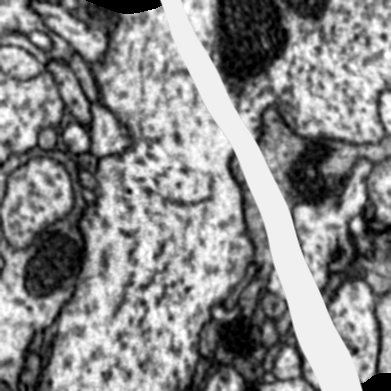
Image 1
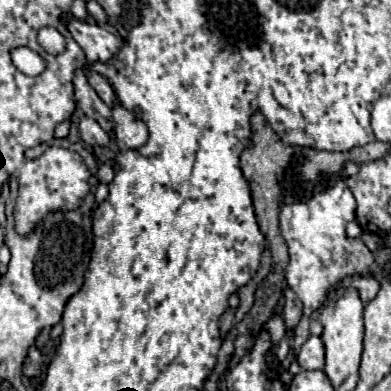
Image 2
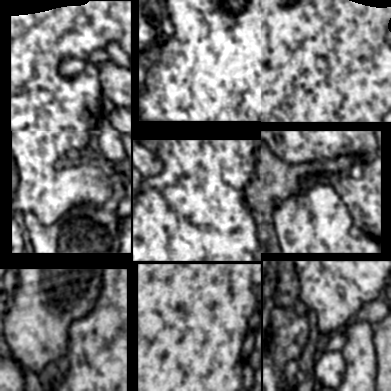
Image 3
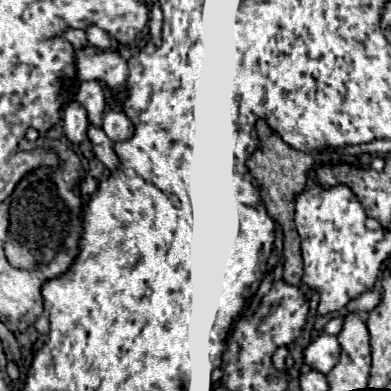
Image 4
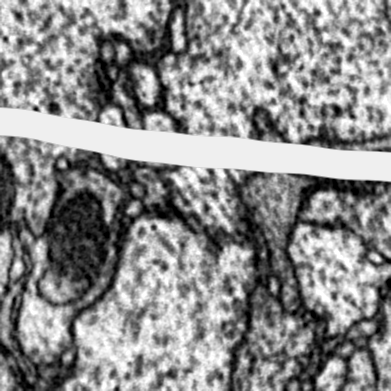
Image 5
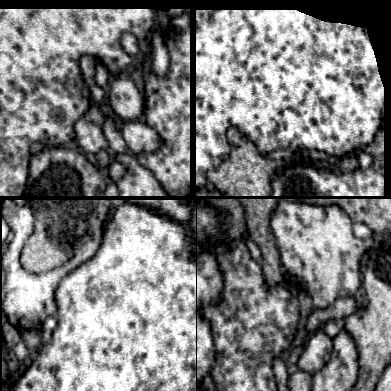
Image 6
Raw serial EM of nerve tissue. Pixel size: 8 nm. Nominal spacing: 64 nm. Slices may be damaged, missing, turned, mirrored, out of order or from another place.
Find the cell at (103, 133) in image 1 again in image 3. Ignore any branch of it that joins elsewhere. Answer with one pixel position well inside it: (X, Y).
(150, 164)

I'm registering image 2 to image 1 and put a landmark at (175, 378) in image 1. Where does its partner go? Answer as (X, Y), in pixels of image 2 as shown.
(194, 371)

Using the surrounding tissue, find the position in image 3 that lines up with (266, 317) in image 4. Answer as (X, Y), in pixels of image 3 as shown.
(270, 335)

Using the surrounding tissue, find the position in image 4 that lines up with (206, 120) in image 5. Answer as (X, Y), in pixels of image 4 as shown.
(169, 123)

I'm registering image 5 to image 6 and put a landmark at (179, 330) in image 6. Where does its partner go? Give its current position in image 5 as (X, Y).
(195, 363)

